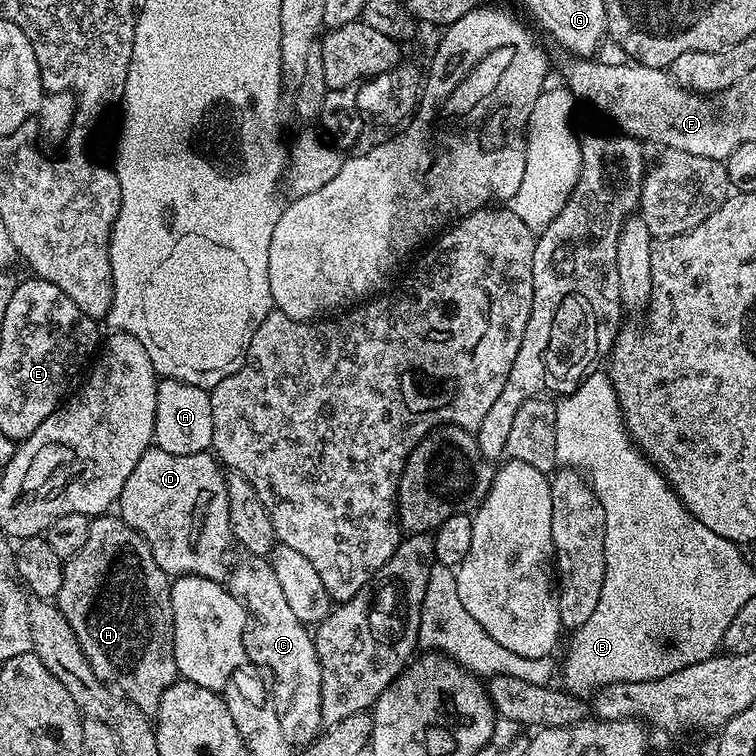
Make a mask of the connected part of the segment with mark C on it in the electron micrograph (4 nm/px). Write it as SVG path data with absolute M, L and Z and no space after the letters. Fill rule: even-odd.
M241 555L241 560L231 565L226 587L243 603L252 621L244 630L244 654L272 675L271 707L278 714L278 726L293 746L307 746L320 735L322 718L322 670L316 653L313 633L290 610L282 595L278 574L271 563L262 556Z

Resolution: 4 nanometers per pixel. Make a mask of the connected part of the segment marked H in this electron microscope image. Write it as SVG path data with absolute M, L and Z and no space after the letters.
M101 514L91 521L86 544L72 557L64 560L62 586L54 598L60 613L70 622L70 630L78 638L86 654L86 662L101 682L116 689L149 718L155 717L162 694L178 678L174 658L174 610L172 580L154 562L150 546L125 520L116 514Z

